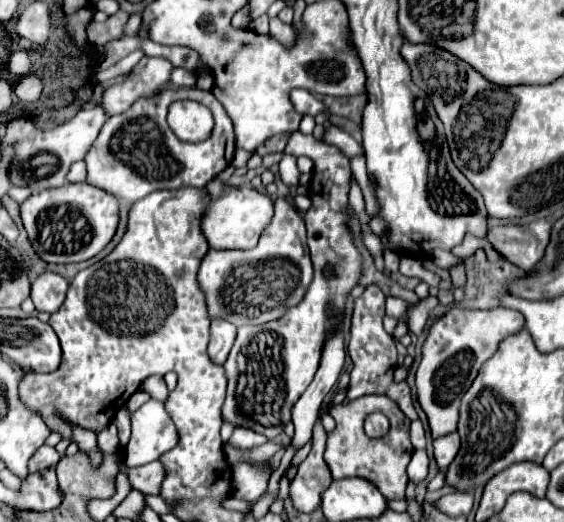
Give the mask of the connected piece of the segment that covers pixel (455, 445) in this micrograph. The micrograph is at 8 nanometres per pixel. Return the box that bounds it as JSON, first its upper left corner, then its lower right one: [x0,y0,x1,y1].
[433,433,459,469]

